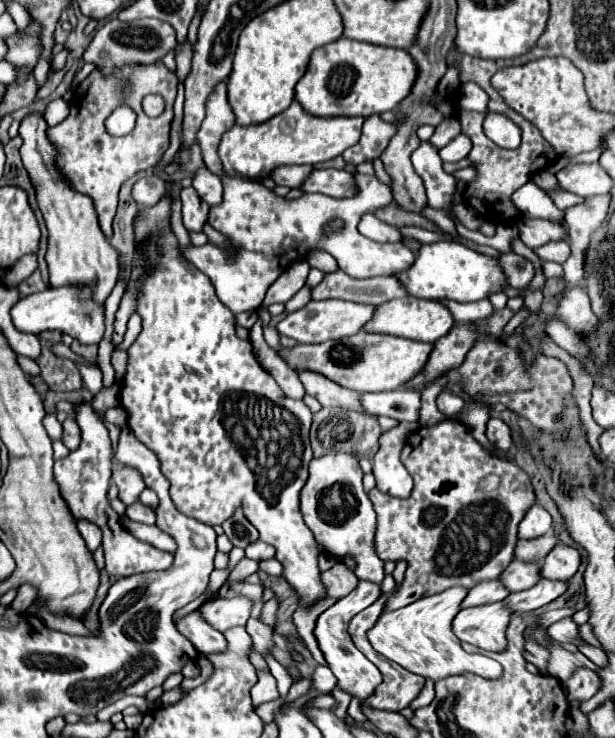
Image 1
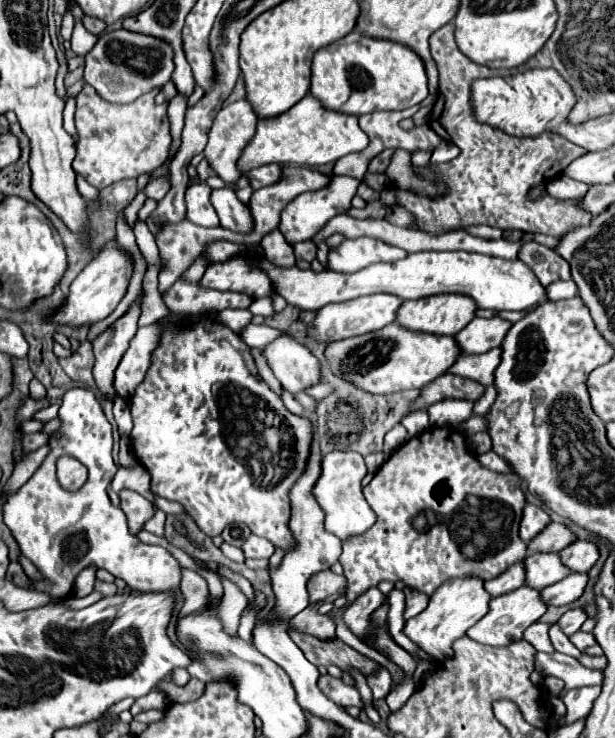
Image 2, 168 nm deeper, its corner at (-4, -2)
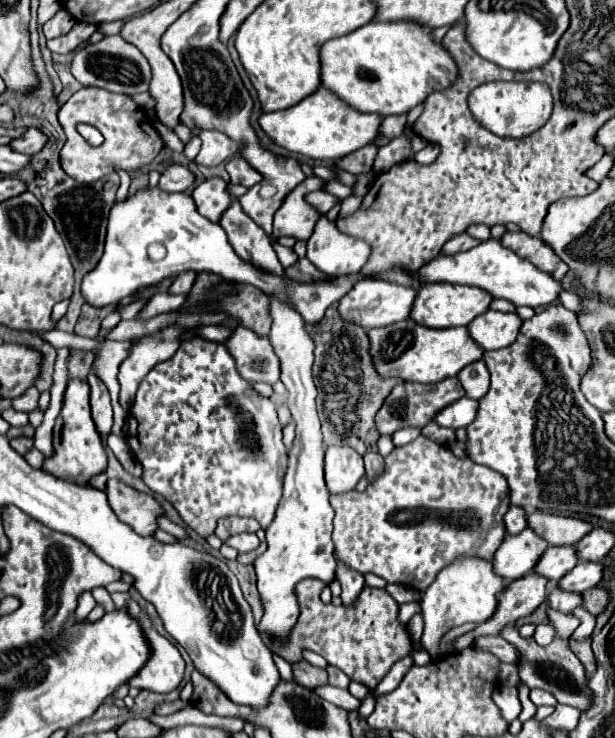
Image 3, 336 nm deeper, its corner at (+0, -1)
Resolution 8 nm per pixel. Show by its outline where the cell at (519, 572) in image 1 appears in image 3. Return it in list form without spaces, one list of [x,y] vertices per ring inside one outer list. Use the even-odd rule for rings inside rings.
[[[561,545],[561,547],[549,547],[539,563],[535,565],[535,573],[547,577],[549,581],[559,581],[565,573],[569,573],[579,563],[577,549],[573,545]]]

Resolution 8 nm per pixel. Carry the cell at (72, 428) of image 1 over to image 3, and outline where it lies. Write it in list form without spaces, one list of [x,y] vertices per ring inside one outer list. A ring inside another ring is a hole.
[[[21,436],[10,440],[10,445],[22,456],[33,447],[33,438]]]

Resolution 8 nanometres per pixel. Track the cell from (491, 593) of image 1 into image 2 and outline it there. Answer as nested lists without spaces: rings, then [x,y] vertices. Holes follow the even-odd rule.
[[[513,564],[509,570],[505,570],[501,576],[485,582],[485,590],[495,598],[505,592],[513,592],[525,584],[525,568],[521,564]]]

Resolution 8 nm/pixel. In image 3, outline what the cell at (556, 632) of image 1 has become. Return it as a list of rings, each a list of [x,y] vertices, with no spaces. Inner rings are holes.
[[[555,583],[549,593],[549,605],[557,611],[571,613],[575,607],[581,605],[581,595],[573,593],[573,591],[561,591],[561,587],[557,587],[557,583]]]

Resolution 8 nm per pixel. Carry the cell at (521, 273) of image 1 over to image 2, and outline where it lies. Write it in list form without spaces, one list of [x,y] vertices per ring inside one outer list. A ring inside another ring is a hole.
[[[529,242],[521,248],[519,260],[525,262],[535,276],[541,280],[543,286],[549,286],[555,280],[569,280],[571,278],[571,268],[569,262],[559,256],[555,250],[541,246],[537,242]]]

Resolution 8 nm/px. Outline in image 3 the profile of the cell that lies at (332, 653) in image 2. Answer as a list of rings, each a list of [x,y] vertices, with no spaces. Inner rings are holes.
[[[305,579],[297,583],[295,595],[297,595],[301,613],[297,623],[289,631],[287,641],[281,643],[281,641],[275,641],[271,635],[261,633],[263,643],[273,653],[281,655],[285,661],[299,661],[301,651],[311,649],[319,653],[329,665],[339,667],[351,681],[359,681],[369,689],[375,689],[375,685],[391,669],[391,665],[403,659],[411,651],[409,631],[405,633],[407,627],[397,619],[399,603],[385,589],[363,587],[353,607],[323,605],[323,601],[319,599],[319,593],[323,587],[325,585],[319,579]]]

